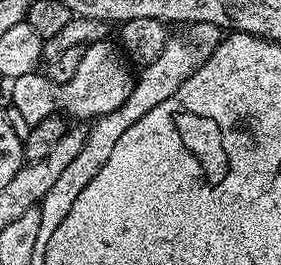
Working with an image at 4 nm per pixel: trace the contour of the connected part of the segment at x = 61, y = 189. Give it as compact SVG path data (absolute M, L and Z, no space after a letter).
M190 22L181 30L184 31L177 38L169 37L162 52L135 75L133 91L130 92L130 96L126 97L126 102L109 114L97 117L91 123L86 144L82 144L82 152L78 152L78 156L74 156L74 160L65 168L62 176L58 176L54 188L50 188L50 192L46 192L44 201L38 206L42 216L41 239L47 240L54 232L54 228L58 228L58 224L62 224L62 220L66 220L66 212L70 212L74 200L78 200L82 188L86 188L86 184L90 184L90 180L94 180L94 176L98 176L102 164L106 164L107 158L118 144L118 139L126 133L126 128L138 124L138 120L142 120L142 116L146 116L146 112L150 112L150 108L158 108L158 104L162 104L162 100L170 100L170 96L174 96L174 92L178 92L178 88L182 88L184 81L216 51L216 45L220 43L222 37L220 27L214 24Z

